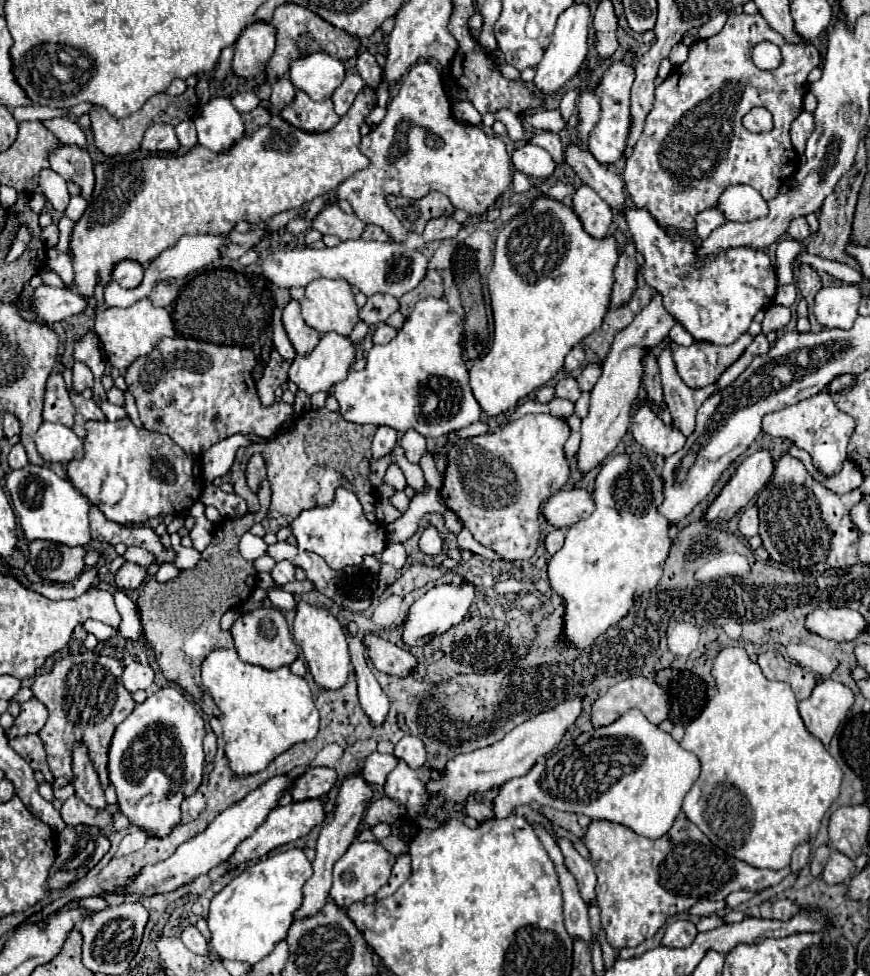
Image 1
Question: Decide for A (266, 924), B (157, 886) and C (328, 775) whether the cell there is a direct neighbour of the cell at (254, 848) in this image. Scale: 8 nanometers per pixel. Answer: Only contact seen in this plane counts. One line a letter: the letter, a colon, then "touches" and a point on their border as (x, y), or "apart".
A: touches (252, 861)
B: touches (251, 834)
C: touches (308, 799)

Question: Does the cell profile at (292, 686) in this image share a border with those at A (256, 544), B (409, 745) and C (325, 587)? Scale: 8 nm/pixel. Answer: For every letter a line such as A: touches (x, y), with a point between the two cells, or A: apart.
A: apart
B: apart
C: apart

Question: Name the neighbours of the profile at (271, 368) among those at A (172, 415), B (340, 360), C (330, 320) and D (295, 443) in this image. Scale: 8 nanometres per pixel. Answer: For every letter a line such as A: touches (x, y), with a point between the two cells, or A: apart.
A: touches (261, 400)
B: touches (287, 372)
C: apart
D: apart

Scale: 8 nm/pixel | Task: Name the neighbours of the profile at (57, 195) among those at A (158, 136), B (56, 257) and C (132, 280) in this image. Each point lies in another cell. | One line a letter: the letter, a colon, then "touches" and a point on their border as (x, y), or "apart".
A: apart
B: apart
C: apart

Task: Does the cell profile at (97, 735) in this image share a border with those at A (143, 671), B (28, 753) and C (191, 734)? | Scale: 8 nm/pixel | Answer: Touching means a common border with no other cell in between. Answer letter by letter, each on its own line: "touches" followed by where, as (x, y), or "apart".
A: touches (122, 681)
B: touches (46, 755)
C: touches (111, 743)

